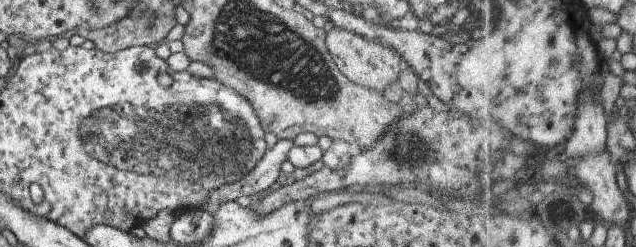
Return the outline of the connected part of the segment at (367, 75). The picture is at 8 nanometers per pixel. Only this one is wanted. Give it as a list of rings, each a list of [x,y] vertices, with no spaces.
[[[334,27],[330,32],[327,31],[326,45],[341,74],[351,82],[380,91],[391,84],[399,84],[397,78],[404,65],[400,54],[394,49],[339,27]]]

